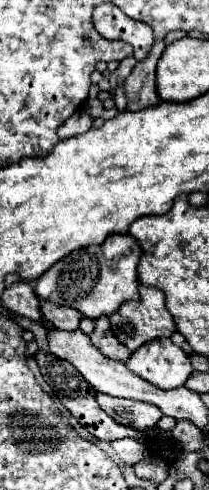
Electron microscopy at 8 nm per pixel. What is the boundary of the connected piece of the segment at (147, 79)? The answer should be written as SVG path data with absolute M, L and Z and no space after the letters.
M156 41L152 51L146 59L138 61L130 77L124 81L126 97L128 97L128 111L140 111L152 105L158 105L158 93L156 93L156 63L160 55L164 53L166 43Z

